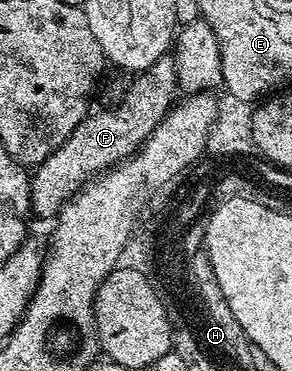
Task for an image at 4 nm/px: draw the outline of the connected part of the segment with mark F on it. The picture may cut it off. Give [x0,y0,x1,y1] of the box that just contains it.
[30,54,180,220]

